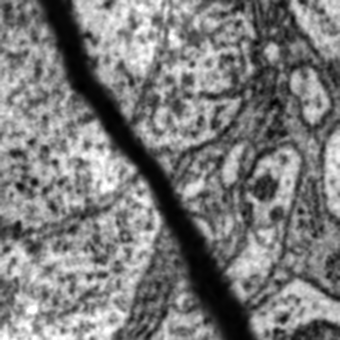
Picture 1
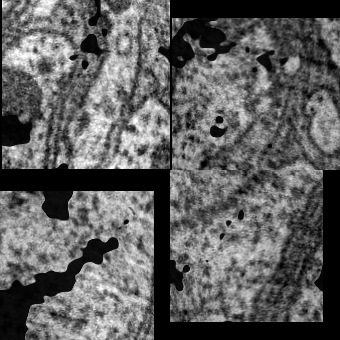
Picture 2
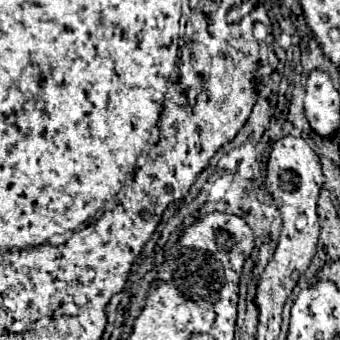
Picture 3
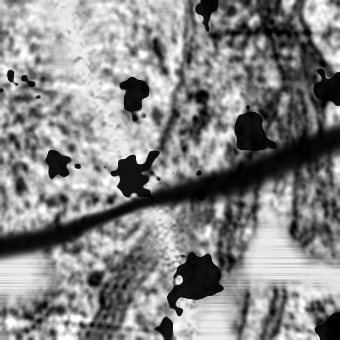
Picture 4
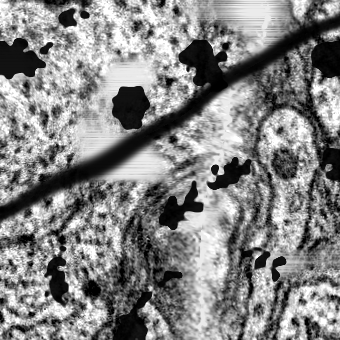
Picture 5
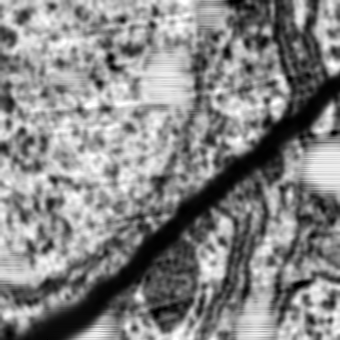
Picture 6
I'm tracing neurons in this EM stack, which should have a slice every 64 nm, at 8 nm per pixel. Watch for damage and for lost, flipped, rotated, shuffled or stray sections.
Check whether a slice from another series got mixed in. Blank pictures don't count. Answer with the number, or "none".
none

